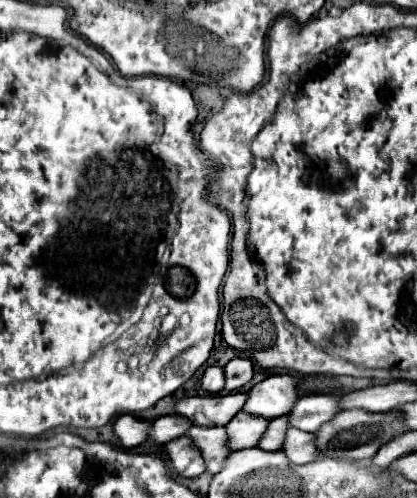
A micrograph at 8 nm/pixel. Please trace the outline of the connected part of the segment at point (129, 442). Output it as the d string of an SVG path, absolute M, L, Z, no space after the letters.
M122 415L114 421L114 435L118 437L120 445L126 449L146 441L148 429L150 429L150 421L142 421L134 415Z

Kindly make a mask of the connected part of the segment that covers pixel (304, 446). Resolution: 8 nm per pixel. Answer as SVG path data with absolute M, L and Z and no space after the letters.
M292 427L286 431L282 451L296 465L310 463L310 461L314 461L318 457L318 453L314 453L314 435L304 433L300 429L292 429Z

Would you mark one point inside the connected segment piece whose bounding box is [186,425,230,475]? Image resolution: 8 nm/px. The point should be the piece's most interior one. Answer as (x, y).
(212, 442)

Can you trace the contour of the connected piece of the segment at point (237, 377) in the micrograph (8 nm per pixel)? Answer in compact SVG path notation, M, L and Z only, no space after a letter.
M232 359L226 367L224 367L224 375L226 375L226 385L224 389L226 391L234 391L234 389L240 389L242 385L246 385L254 371L252 371L252 361L250 359Z

